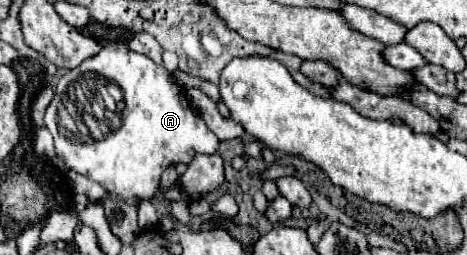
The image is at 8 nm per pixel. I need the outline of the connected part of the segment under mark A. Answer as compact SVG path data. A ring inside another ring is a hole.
M109 42L97 56L85 60L77 70L63 76L57 84L57 94L45 112L45 126L55 138L55 152L65 164L69 164L69 170L99 182L109 194L123 200L153 198L159 192L161 174L167 166L179 162L189 164L195 154L215 154L217 150L217 136L193 110L187 94L171 80L171 74L151 58L115 42ZM85 72L93 72L95 88L113 98L113 106L107 108L107 114L121 114L121 126L107 132L103 140L77 142L59 132L57 108L69 82Z

